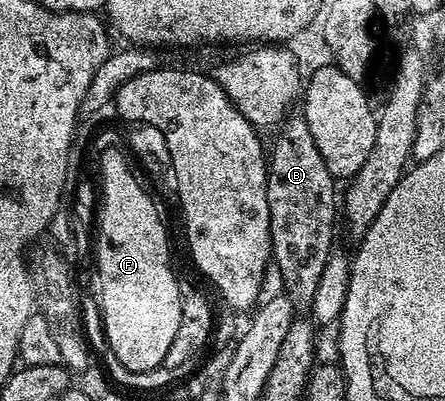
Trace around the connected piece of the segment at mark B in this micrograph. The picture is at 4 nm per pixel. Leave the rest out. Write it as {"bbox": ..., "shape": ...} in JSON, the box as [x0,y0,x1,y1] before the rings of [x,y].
{"bbox":[267,116,339,310],"shape":[[[288,116],[280,126],[275,145],[269,155],[267,168],[267,203],[269,204],[269,230],[271,231],[272,264],[279,267],[285,280],[284,292],[293,301],[294,310],[308,310],[315,299],[315,291],[319,284],[319,277],[323,274],[324,265],[330,254],[334,252],[333,224],[339,221],[339,189],[335,186],[335,179],[331,171],[315,146],[315,139],[311,136],[304,116]]]}

